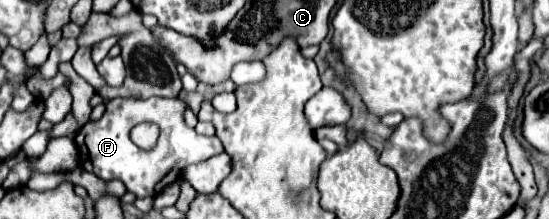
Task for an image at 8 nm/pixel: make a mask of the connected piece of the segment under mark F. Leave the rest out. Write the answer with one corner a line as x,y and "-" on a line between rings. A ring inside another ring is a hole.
112,99
106,103
106,111
102,119
96,123
86,123
78,131
80,143
80,163
90,173
98,175
100,179
120,179
126,185
128,193
134,193
136,197
156,197
166,185
174,183
180,173
186,169
186,165
206,161
218,153
224,151
222,141
218,141
216,135
206,137
198,135
192,127
184,123
184,107
186,103
180,99
-
150,121
160,127
160,137
156,147
152,149
140,149
130,139
130,131
134,125

